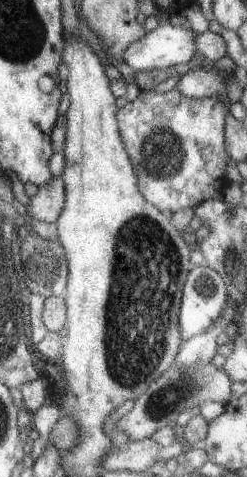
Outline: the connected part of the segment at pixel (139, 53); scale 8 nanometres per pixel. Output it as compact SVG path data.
M167 22L158 23L156 29L146 31L124 49L122 62L134 73L184 64L196 53L194 37L187 25L172 27Z

